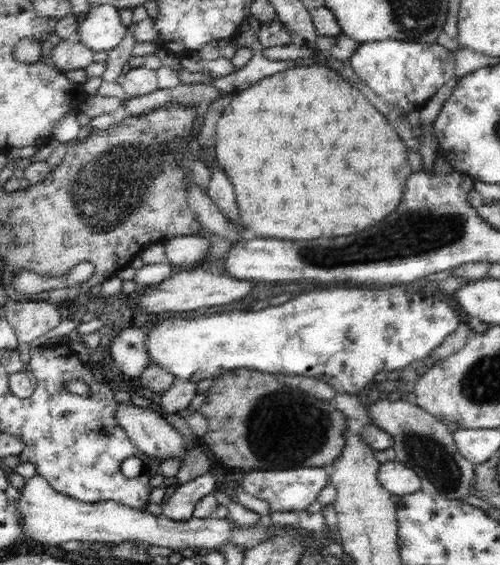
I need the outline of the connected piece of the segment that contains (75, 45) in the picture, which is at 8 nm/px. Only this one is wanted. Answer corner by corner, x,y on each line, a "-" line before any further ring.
61,40
51,51
50,60
62,72
86,69
93,62
94,53
84,47
80,41

